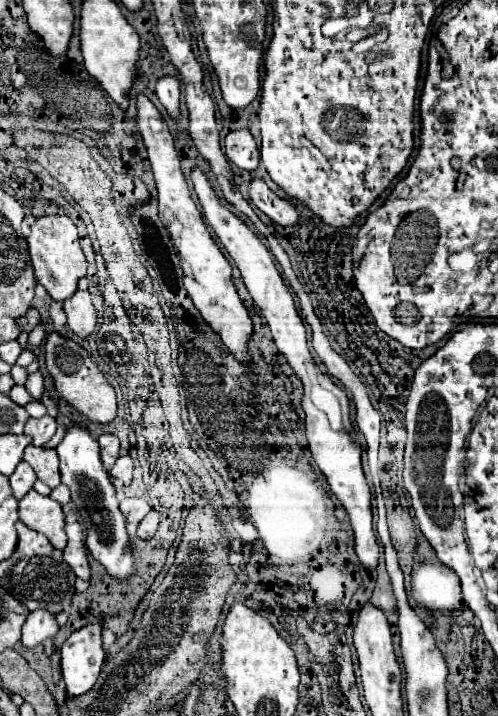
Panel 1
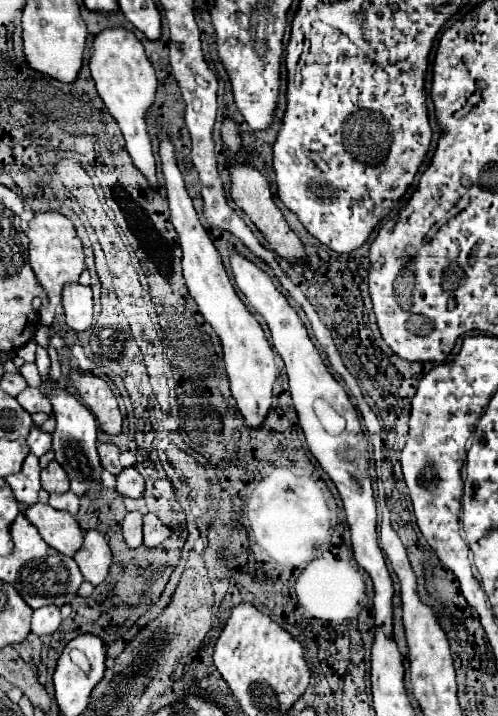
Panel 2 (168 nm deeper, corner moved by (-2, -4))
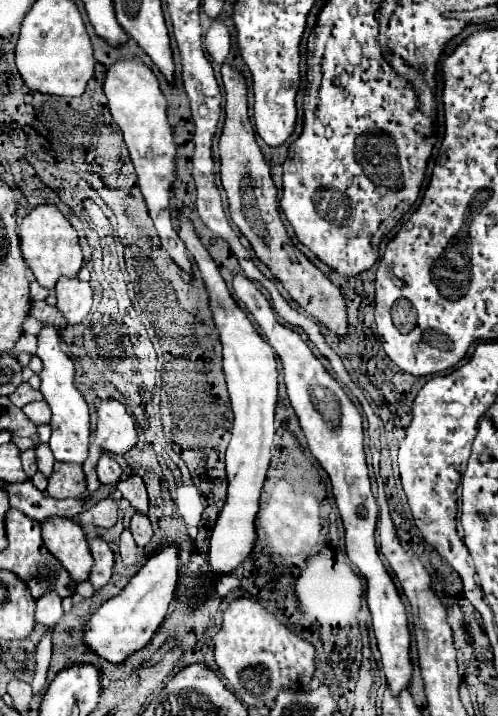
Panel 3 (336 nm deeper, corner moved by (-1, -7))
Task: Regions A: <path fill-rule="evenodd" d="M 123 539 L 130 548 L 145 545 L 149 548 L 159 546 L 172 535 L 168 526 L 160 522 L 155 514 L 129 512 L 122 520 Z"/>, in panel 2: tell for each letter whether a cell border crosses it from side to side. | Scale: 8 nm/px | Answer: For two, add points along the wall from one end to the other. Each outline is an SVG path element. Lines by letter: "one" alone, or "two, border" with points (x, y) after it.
A: two, border (144, 515), (142, 517), (143, 544)

